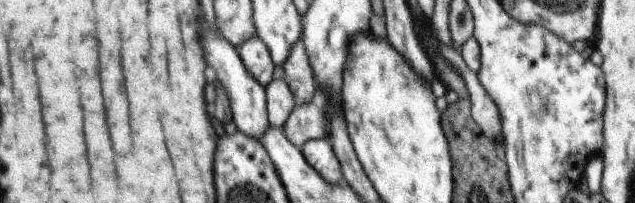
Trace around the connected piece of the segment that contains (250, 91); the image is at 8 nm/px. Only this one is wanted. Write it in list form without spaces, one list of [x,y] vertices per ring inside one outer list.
[[[204,28],[204,40],[202,46],[206,50],[206,62],[208,66],[212,66],[216,70],[218,80],[222,82],[227,92],[231,104],[231,116],[237,130],[253,139],[260,139],[261,136],[269,128],[269,120],[267,117],[267,98],[264,88],[250,73],[246,70],[240,55],[235,48],[221,36],[220,32],[215,34],[212,30]]]

